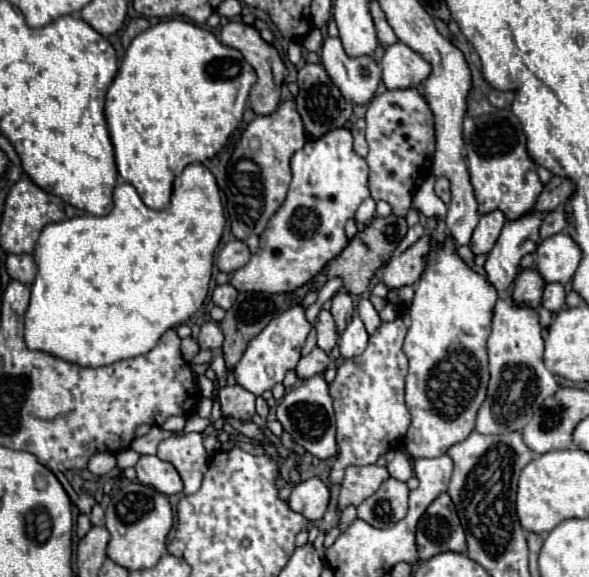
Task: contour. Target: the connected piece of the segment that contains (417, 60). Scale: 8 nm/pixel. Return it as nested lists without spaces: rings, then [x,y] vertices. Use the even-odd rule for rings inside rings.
[[[401,41],[385,49],[381,69],[387,89],[411,89],[431,75],[431,63]]]

